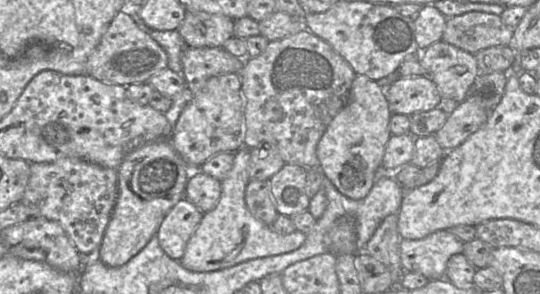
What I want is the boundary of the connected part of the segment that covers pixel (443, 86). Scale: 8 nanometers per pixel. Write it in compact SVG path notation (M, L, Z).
M440 40L418 52L417 57L442 99L465 100L479 73L475 54Z

